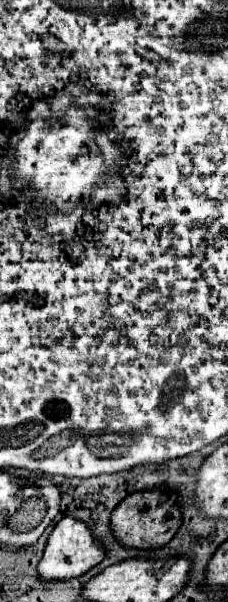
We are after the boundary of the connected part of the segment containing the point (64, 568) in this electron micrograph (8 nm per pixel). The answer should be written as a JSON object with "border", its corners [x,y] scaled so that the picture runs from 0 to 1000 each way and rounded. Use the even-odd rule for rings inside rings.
{"border":[[[276,859],[241,872],[241,879],[232,879],[215,899],[206,899],[197,925],[180,929],[171,952],[197,962],[215,962],[215,958],[232,958],[232,962],[320,962],[320,958],[346,958],[346,955],[382,952],[399,942],[434,939],[452,929],[461,929],[461,909],[425,899],[408,882],[355,862]]]}

